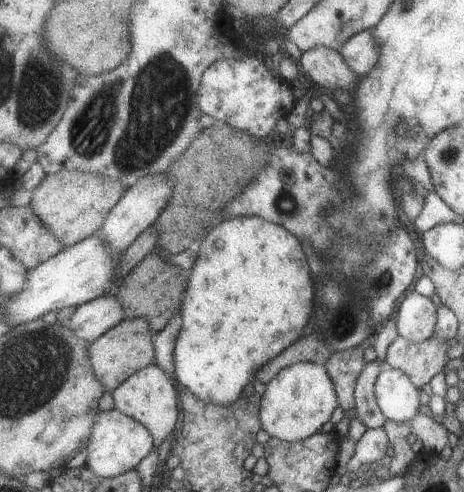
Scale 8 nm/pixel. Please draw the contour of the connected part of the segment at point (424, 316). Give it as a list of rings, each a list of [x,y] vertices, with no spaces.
[[[416,291],[408,294],[398,306],[396,324],[398,334],[414,344],[422,344],[436,332],[437,306],[430,297]]]

